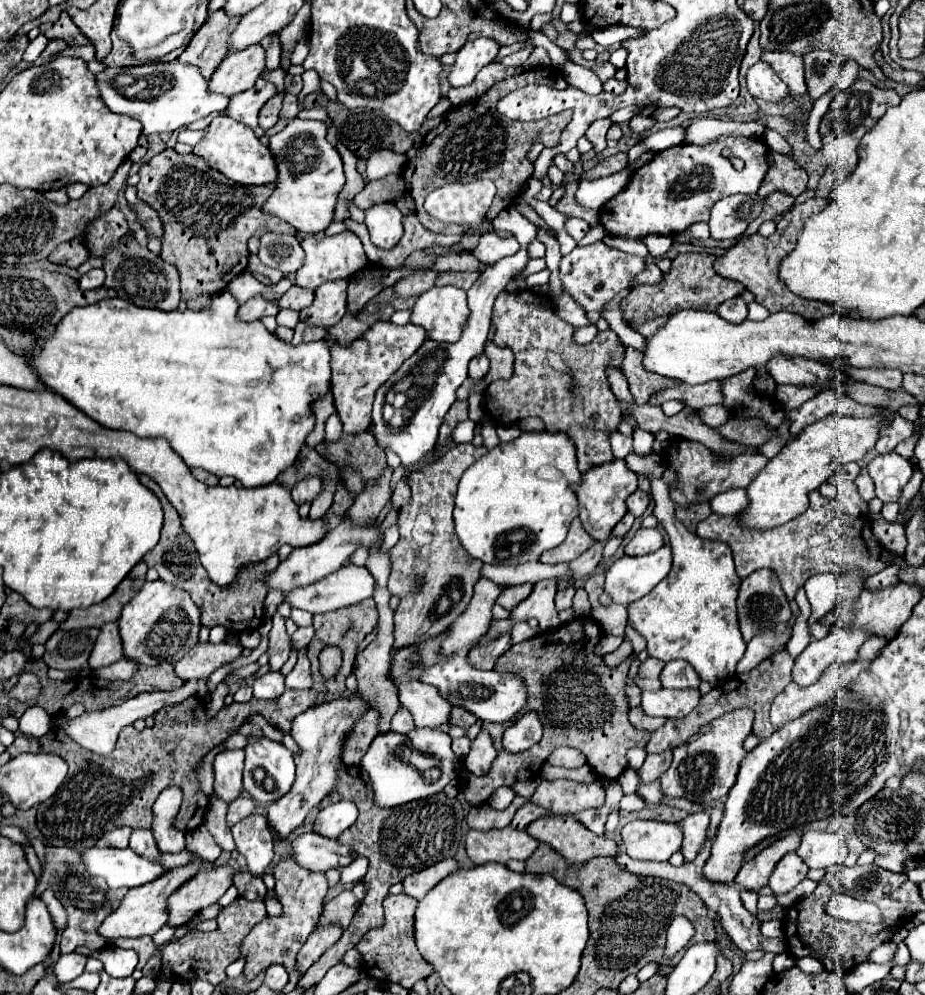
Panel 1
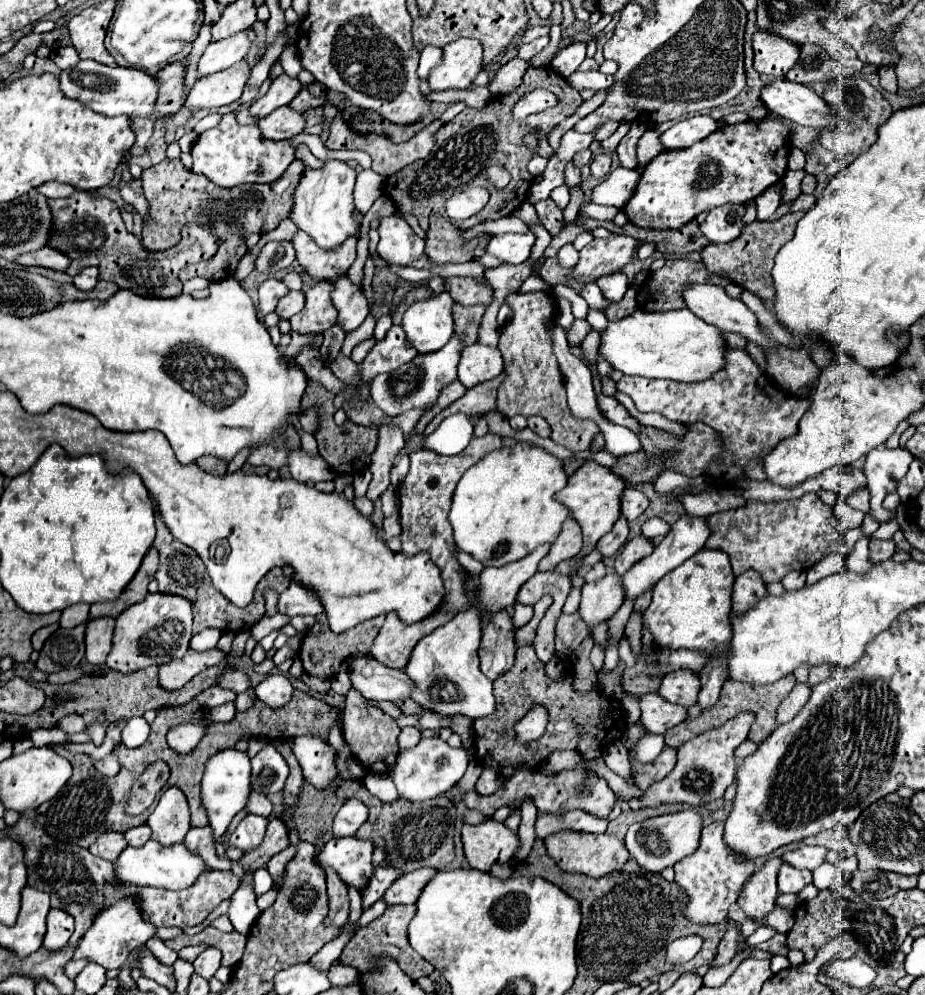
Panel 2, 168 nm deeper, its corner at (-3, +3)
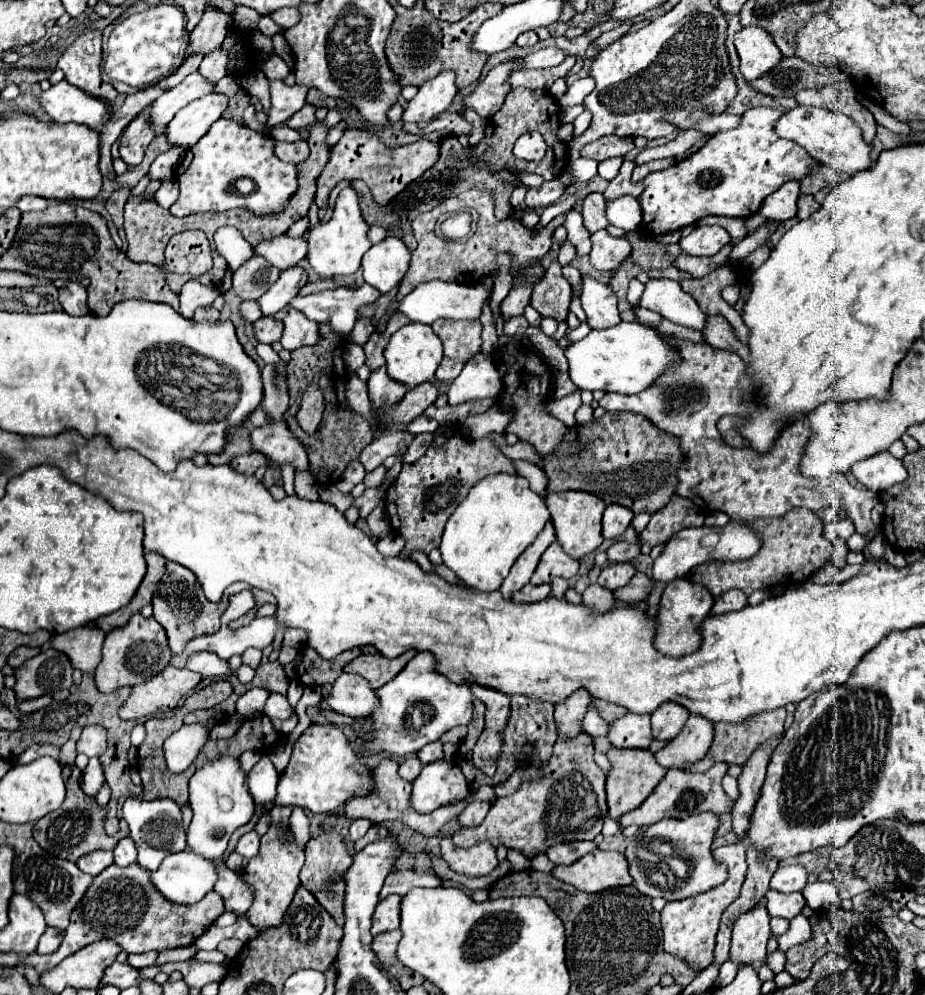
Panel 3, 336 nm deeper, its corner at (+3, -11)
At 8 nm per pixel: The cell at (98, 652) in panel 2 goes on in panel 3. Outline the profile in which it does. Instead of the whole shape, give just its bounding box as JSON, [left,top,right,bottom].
[50,626,104,674]

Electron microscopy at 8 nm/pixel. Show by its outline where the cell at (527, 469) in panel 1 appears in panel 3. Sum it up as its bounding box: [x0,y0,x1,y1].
[440,474,550,592]

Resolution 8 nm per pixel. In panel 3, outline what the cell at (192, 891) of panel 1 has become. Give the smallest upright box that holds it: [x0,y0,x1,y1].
[22,864,224,972]

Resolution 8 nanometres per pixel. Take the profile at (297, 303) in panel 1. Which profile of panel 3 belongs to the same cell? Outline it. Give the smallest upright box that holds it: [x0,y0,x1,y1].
[252,316,284,344]

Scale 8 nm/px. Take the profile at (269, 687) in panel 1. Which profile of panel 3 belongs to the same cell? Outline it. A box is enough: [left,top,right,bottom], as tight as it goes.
[264,694,294,720]

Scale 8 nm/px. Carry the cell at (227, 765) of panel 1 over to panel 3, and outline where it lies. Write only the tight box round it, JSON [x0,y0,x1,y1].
[188,756,254,860]

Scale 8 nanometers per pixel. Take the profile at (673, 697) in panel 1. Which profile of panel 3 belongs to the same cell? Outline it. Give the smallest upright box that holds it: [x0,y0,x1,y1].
[606,714,654,748]

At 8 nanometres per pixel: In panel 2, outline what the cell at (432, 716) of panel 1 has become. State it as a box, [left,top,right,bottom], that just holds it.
[350,656,416,702]

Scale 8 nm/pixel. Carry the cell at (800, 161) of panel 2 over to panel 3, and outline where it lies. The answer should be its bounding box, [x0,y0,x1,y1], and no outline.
[760,182,800,222]

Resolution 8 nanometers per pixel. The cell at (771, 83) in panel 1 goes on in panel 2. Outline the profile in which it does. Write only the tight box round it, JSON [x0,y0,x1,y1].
[762,80,832,128]

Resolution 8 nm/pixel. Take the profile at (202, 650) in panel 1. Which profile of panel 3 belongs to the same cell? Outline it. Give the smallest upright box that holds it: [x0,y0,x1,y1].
[118,666,202,720]

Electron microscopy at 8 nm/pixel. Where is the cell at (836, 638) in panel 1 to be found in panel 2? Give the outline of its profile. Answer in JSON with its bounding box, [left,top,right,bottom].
[778,682,812,724]

